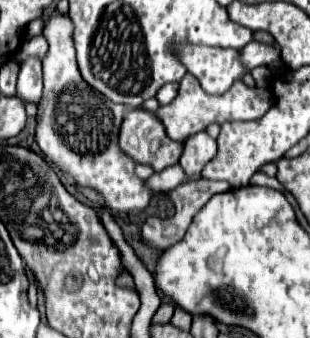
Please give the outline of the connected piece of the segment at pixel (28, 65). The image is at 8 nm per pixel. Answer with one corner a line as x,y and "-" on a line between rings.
30,56
20,64
18,74
18,98
22,102
40,102
42,96
42,60
38,56

